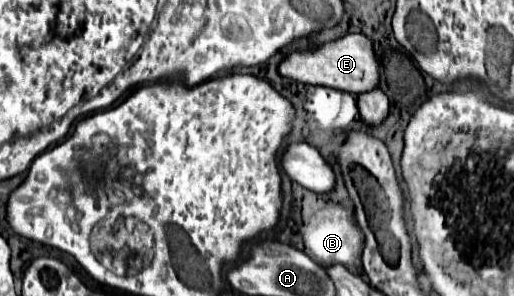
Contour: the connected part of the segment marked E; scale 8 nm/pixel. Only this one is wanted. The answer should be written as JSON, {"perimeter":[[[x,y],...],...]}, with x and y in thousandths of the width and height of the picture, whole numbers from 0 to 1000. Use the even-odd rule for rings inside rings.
{"perimeter":[[[673,118],[646,145],[626,152],[615,172],[572,172],[545,213],[545,253],[568,260],[584,280],[650,294],[677,314],[716,314],[739,287],[739,213],[732,199],[724,139],[708,118]]]}

